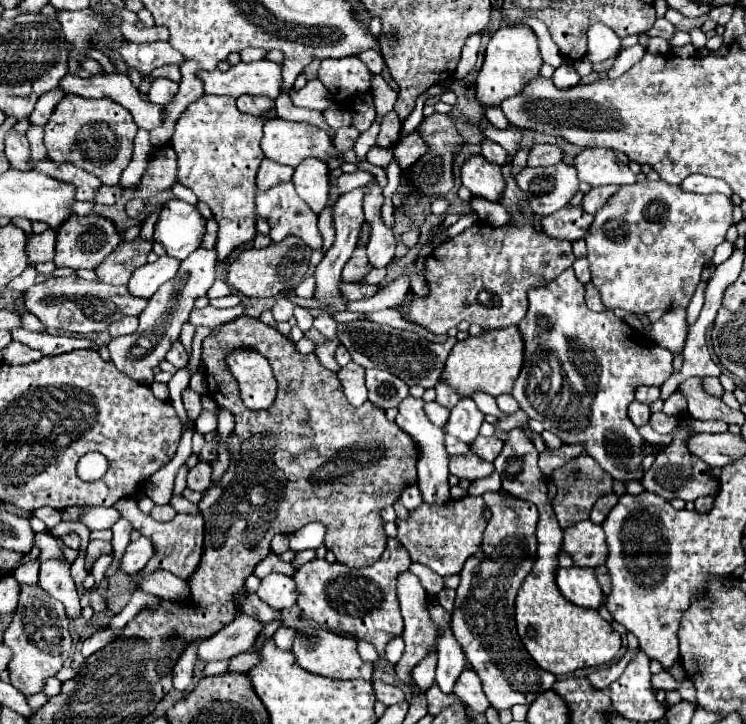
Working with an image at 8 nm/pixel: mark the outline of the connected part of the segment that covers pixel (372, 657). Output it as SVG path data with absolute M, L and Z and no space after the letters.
M356 640L358 642L358 654L360 654L360 658L362 660L366 660L366 662L376 662L380 656L378 656L378 652L374 650L374 646L370 646L368 642L364 642L364 640Z

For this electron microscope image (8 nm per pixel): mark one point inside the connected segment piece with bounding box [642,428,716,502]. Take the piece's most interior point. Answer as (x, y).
(675, 474)

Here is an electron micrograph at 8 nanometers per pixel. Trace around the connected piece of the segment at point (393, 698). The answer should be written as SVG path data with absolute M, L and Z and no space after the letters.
M372 680L372 686L374 686L374 694L376 694L376 700L390 706L390 704L398 704L402 702L406 696L404 692L398 688L398 686L390 686L382 680Z

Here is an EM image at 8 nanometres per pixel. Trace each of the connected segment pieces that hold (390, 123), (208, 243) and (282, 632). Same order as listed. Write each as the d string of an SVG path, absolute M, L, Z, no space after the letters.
M394 110L388 112L386 116L382 116L380 134L378 134L376 144L378 146L392 146L398 140L398 136L400 136L400 126L402 126L400 118L398 118L398 114L394 114Z
M210 218L208 220L208 224L206 224L206 234L204 234L204 238L202 238L202 246L204 248L216 248L216 222L214 222L214 218Z
M278 628L276 630L276 634L272 636L274 638L274 642L276 642L276 646L280 648L280 650L290 650L292 646L292 642L294 642L294 638L296 638L296 630L292 630L292 628Z

